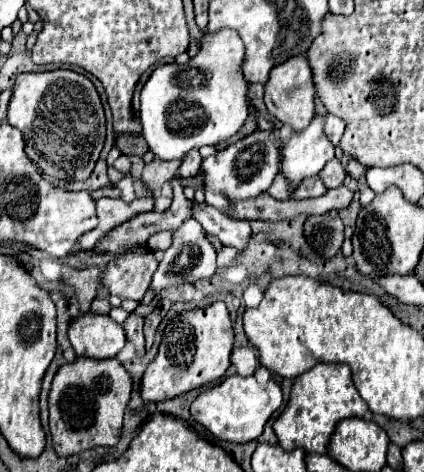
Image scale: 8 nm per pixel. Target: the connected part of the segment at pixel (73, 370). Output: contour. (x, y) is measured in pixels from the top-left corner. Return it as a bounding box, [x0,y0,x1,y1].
[48,358,132,456]

